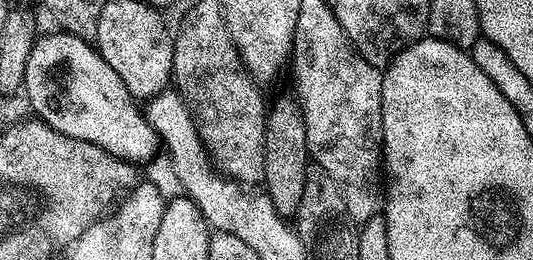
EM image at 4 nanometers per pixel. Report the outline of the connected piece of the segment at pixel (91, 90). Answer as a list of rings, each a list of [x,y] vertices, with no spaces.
[[[43,34],[28,57],[24,92],[30,98],[31,112],[52,129],[88,141],[131,165],[148,162],[160,151],[159,137],[116,69],[89,42],[57,34]]]

